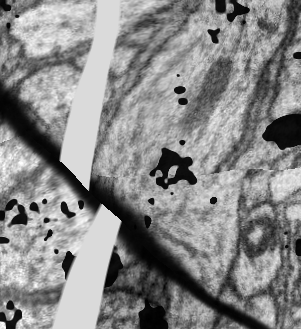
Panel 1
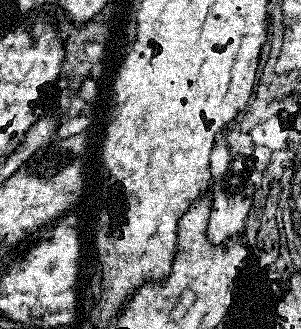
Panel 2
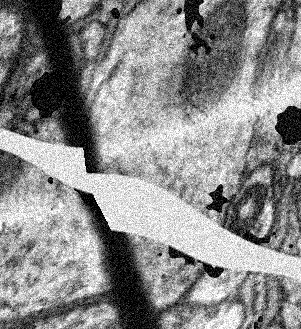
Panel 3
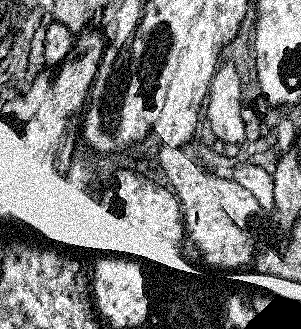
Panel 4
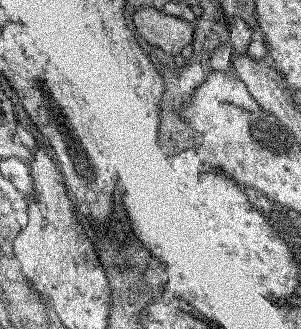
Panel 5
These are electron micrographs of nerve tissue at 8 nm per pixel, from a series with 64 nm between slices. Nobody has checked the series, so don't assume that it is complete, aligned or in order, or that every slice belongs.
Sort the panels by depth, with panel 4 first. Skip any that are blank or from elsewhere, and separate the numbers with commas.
4, 5, 2, 1, 3

